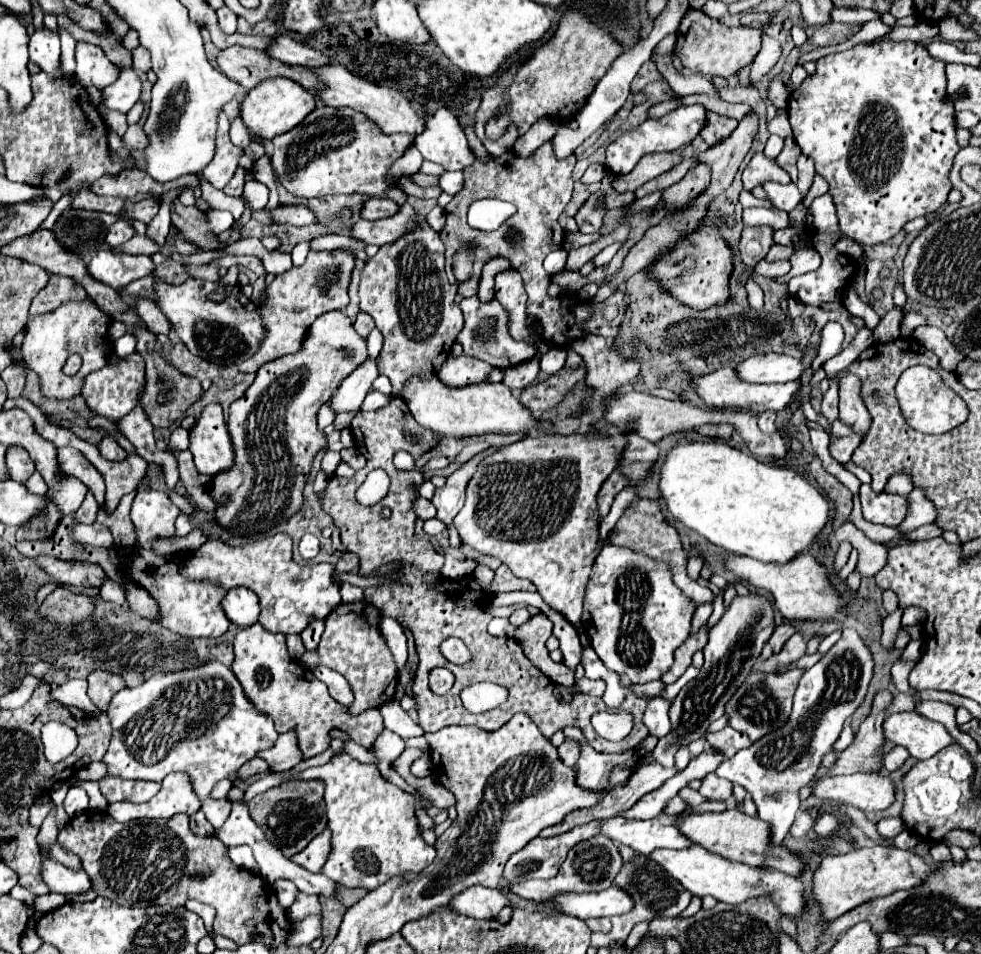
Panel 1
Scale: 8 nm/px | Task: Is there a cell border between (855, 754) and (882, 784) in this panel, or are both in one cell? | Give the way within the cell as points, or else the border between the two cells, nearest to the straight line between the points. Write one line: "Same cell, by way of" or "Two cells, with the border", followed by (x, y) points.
Two cells, with the border (813, 794), (813, 787), (815, 786), (815, 783), (823, 778), (851, 775), (852, 773), (857, 773), (863, 770), (880, 772), (882, 767)

